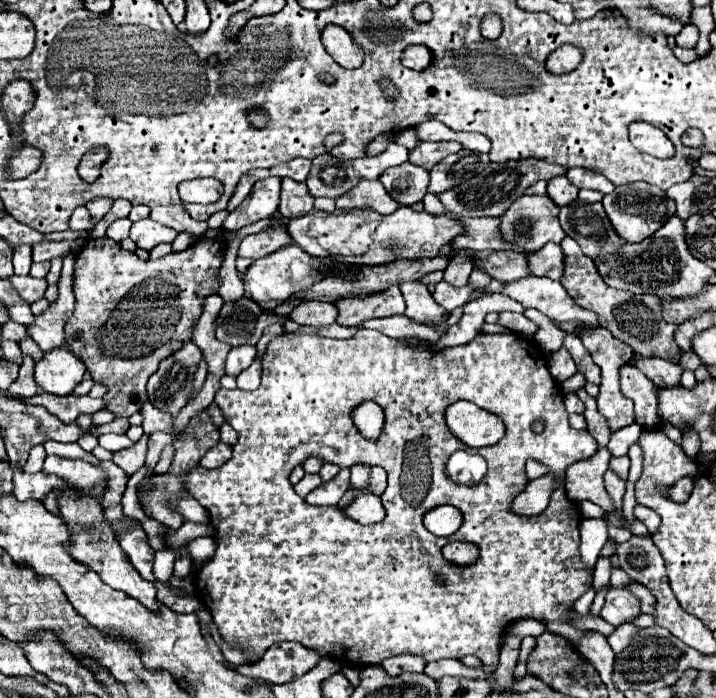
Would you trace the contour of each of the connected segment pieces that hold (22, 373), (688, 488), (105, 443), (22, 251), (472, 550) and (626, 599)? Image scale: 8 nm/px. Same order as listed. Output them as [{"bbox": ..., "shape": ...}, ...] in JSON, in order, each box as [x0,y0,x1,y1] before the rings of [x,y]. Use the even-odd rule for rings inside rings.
[{"bbox":[7,355,37,397],"shape":[[[25,355],[23,363],[21,363],[21,369],[19,369],[19,377],[7,389],[13,397],[33,397],[37,393],[37,383],[33,379],[33,365],[35,365],[33,357]]]},{"bbox":[669,477,693,503],"shape":[[[685,477],[685,479],[677,481],[677,483],[669,489],[669,497],[671,497],[673,501],[677,501],[677,503],[685,503],[685,501],[689,499],[691,491],[693,491],[693,477]]]},{"bbox":[99,433,133,453],"shape":[[[109,433],[109,435],[101,435],[101,437],[99,437],[99,445],[105,447],[107,451],[111,451],[111,453],[129,447],[131,443],[133,443],[133,441],[131,441],[127,435],[113,435],[113,433]]]},{"bbox":[13,245,31,275],"shape":[[[29,245],[13,247],[13,267],[17,275],[29,275],[29,267],[31,267],[31,247]]]},{"bbox":[443,541,479,565],"shape":[[[463,541],[461,545],[445,545],[443,557],[455,565],[471,565],[479,559],[479,547]]]},{"bbox":[601,589,641,625],"shape":[[[609,589],[605,597],[605,605],[601,609],[601,617],[611,625],[631,623],[635,617],[641,615],[639,599],[629,589]]]}]

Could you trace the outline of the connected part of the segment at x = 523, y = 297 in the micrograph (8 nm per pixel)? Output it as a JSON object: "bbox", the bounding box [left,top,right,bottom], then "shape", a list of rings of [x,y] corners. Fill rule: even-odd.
{"bbox":[503,277,599,329],"shape":[[[527,277],[525,281],[507,283],[503,293],[523,303],[525,309],[539,309],[557,323],[577,321],[589,329],[599,327],[597,313],[579,307],[559,281],[551,281],[547,277]]]}

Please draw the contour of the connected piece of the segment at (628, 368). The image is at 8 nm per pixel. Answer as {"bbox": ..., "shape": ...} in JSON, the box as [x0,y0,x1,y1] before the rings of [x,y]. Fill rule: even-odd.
{"bbox":[621,365,663,429],"shape":[[[625,365],[625,369],[621,369],[621,393],[635,403],[635,423],[643,429],[663,427],[657,385],[653,385],[653,381],[649,381],[635,365]]]}

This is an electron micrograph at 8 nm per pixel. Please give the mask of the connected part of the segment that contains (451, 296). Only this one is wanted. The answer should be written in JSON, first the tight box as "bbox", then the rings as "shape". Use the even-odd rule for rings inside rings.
{"bbox":[433,283,487,311],"shape":[[[439,283],[439,285],[435,287],[433,299],[435,299],[435,301],[437,301],[437,303],[443,307],[443,309],[453,311],[453,309],[457,309],[457,307],[465,305],[465,301],[469,301],[469,297],[471,297],[475,291],[485,293],[487,289],[485,289],[485,287],[477,289],[477,287],[473,287],[473,285],[453,287],[453,285],[449,285],[449,283]]]}

